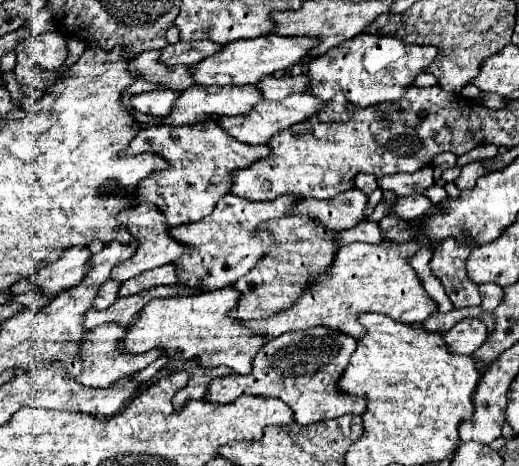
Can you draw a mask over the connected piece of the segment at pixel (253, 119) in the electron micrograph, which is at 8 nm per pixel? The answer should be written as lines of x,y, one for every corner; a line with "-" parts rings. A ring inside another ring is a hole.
306,92
306,94
294,94
284,98
282,102
270,102
270,100
262,100
258,102
258,106
254,106
254,110
250,110
250,114
246,116
234,116
234,118
220,118
220,126
234,136
240,142
246,144
266,144
270,142
270,138
274,134
278,134
280,130
286,130
298,122
304,122
306,118
318,114
318,110
322,110
324,102
318,100
314,94

